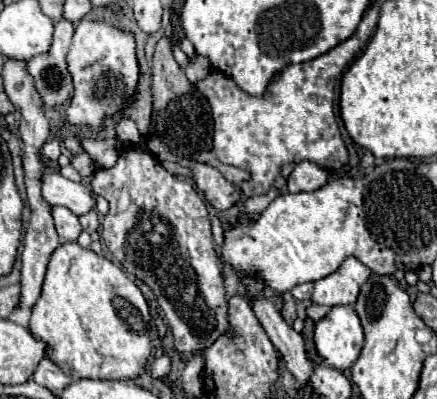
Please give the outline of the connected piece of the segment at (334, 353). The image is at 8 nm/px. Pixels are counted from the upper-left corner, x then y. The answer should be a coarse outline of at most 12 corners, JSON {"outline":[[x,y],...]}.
{"outline":[[352,306],[316,322],[318,354],[338,370],[358,360],[364,334]]}

